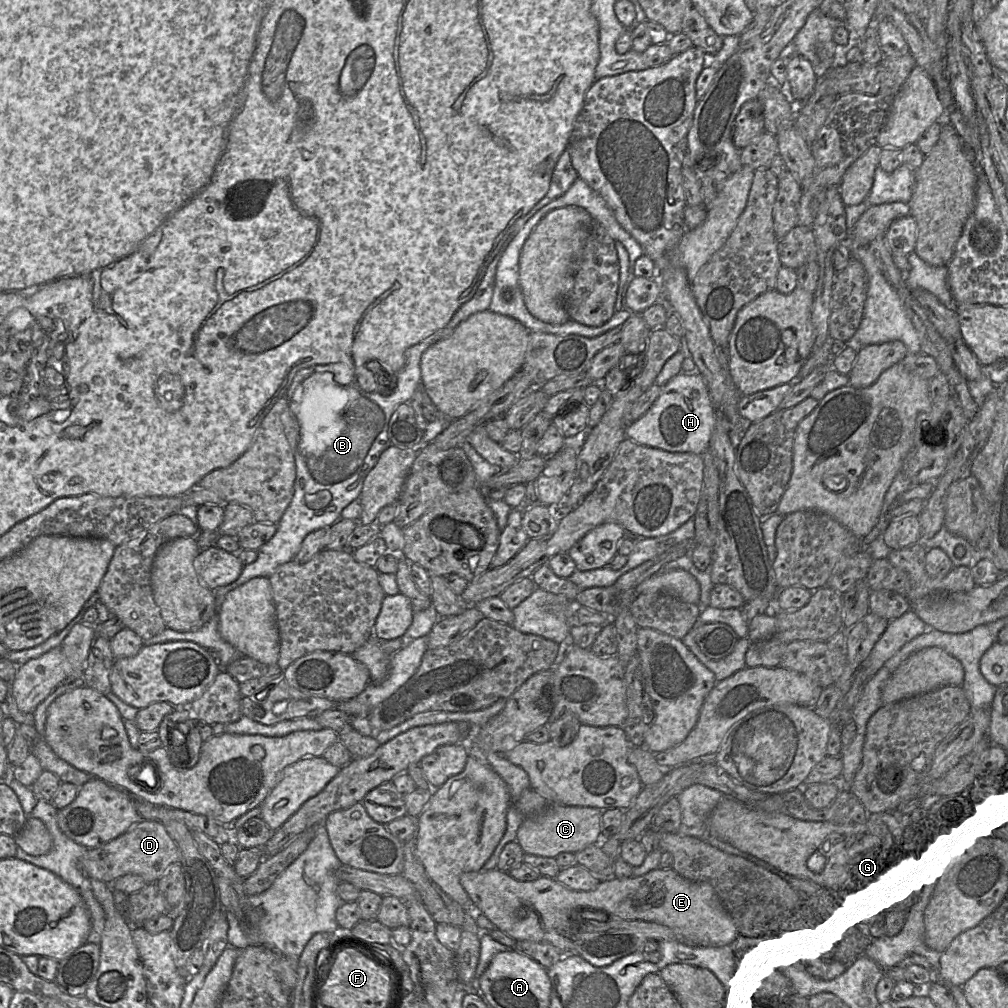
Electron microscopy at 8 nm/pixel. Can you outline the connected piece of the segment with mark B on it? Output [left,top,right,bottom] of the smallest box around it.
[143,260,499,670]

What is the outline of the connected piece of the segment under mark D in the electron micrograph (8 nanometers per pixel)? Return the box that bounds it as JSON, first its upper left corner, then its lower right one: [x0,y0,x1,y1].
[80,819,179,883]

